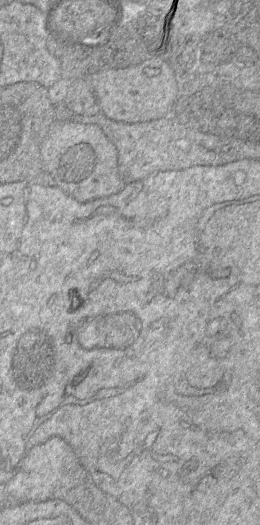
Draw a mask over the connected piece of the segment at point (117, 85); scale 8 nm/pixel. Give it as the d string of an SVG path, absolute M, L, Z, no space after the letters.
M149 58L126 68L106 68L88 76L101 113L111 120L142 123L168 117L178 96L177 74L164 59Z

